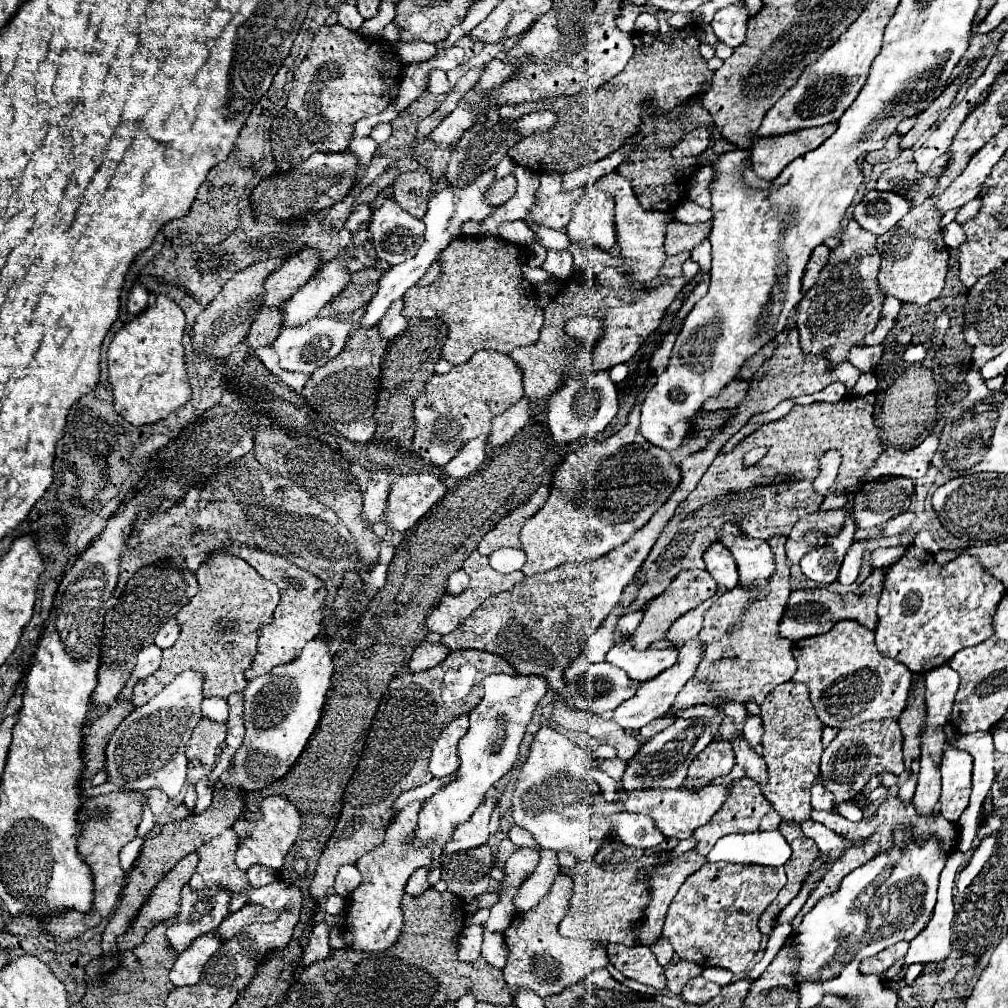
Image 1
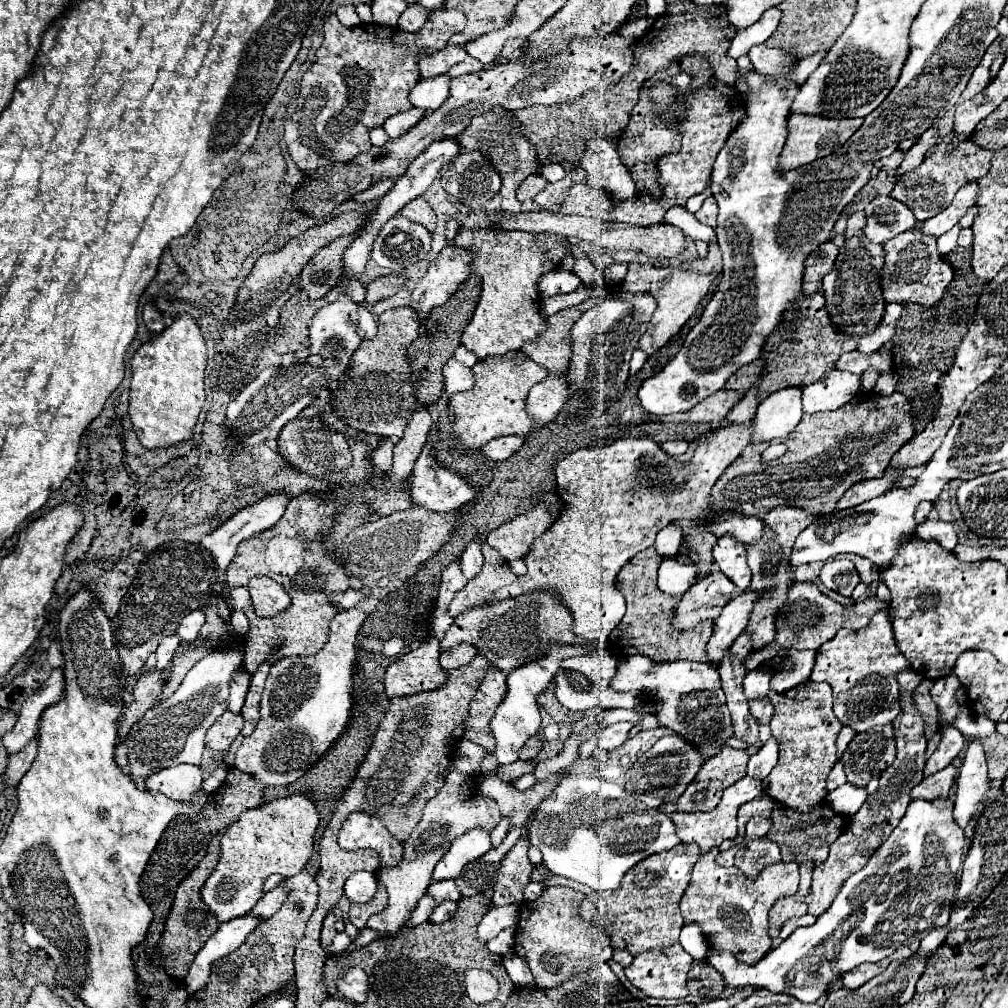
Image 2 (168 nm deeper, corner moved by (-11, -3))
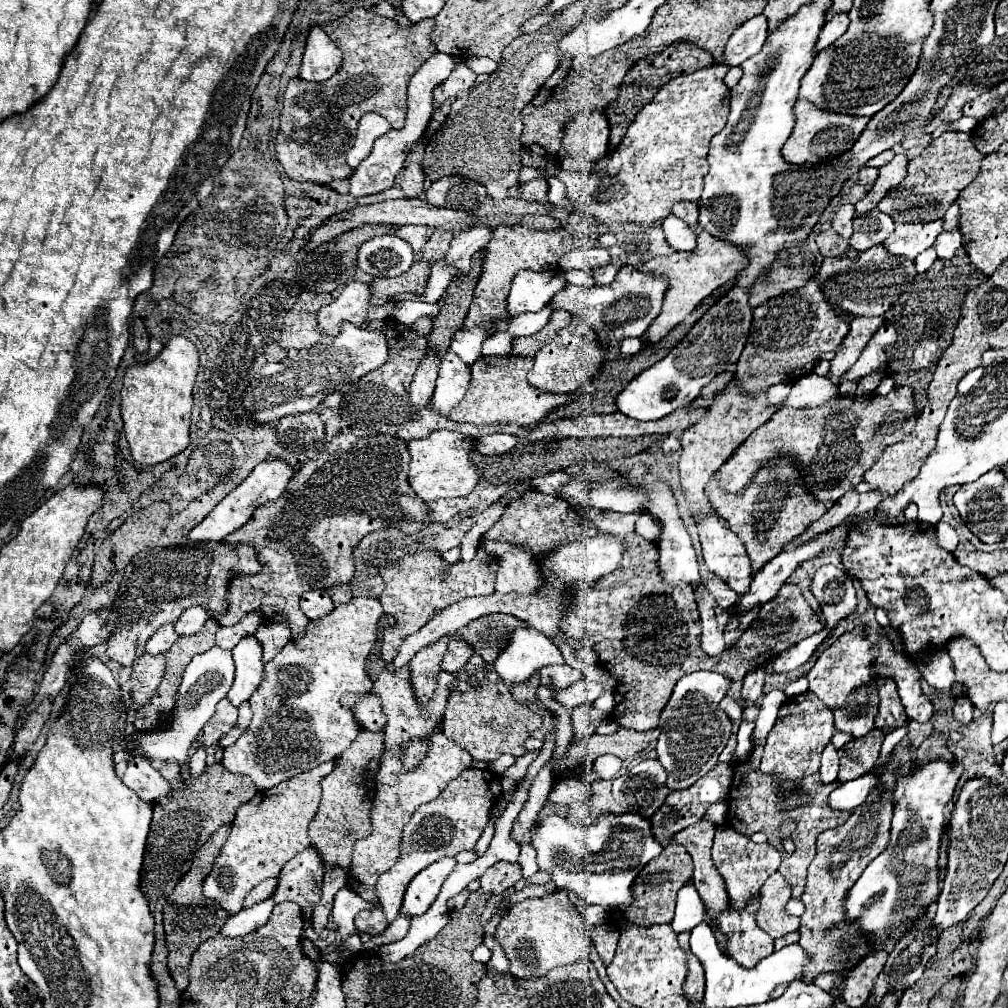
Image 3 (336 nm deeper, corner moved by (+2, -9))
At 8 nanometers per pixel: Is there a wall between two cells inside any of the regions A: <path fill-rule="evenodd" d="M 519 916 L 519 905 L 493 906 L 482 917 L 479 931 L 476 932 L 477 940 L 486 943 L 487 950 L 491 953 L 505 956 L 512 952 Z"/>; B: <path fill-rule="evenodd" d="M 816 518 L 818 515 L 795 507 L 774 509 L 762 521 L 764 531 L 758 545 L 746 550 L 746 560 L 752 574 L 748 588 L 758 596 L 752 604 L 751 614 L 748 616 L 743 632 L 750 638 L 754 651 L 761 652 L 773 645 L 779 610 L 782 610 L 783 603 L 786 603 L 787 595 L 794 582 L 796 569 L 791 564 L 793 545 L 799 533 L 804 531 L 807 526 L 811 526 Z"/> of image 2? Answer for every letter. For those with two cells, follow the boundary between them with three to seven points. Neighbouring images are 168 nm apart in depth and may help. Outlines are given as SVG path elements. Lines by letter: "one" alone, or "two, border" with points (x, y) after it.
A: two, border (515, 929), (513, 927), (505, 927), (487, 943)
B: one

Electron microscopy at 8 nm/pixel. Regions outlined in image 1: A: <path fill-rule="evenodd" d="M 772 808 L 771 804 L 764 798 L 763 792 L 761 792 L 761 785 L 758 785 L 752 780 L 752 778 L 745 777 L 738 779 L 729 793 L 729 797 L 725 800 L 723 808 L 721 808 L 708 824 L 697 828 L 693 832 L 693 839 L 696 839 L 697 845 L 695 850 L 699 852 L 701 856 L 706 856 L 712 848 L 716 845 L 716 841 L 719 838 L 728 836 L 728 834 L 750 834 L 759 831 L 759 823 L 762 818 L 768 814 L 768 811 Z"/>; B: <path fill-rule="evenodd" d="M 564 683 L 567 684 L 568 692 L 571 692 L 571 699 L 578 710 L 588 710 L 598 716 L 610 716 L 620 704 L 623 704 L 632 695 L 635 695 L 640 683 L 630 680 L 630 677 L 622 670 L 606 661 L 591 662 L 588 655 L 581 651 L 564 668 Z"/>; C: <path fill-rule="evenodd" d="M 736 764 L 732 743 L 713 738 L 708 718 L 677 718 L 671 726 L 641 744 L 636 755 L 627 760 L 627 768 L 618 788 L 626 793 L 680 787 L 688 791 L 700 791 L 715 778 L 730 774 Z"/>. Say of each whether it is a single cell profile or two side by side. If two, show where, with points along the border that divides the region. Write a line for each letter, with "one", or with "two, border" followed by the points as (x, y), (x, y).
A: one
B: one
C: two, border (714, 738), (689, 764), (687, 774), (680, 784), (681, 786)

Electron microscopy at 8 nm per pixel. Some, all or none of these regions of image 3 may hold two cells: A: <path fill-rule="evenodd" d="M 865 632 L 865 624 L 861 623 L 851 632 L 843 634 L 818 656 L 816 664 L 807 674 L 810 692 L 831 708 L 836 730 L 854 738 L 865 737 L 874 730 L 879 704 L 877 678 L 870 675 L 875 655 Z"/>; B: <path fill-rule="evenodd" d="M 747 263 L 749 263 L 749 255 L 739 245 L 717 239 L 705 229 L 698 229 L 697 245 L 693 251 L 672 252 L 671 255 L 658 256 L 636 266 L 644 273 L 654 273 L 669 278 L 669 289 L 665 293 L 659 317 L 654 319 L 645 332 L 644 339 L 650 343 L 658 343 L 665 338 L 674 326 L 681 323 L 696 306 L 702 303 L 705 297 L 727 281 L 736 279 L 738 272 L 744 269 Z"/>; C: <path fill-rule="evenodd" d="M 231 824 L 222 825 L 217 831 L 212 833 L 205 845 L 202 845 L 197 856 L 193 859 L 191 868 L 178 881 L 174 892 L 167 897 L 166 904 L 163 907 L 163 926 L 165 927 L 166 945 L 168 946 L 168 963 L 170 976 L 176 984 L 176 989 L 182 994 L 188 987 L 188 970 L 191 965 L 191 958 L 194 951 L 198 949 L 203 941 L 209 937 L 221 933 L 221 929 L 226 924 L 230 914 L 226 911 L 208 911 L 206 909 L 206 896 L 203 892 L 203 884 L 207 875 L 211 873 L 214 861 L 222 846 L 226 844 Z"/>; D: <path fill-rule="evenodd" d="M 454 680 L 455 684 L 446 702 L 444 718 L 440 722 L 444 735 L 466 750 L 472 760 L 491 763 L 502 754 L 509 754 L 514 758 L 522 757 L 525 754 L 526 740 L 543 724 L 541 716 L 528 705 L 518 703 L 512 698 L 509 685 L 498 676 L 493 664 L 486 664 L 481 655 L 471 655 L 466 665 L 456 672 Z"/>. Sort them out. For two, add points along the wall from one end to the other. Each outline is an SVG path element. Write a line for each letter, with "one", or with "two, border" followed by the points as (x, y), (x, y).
A: one
B: one
C: one
D: one

